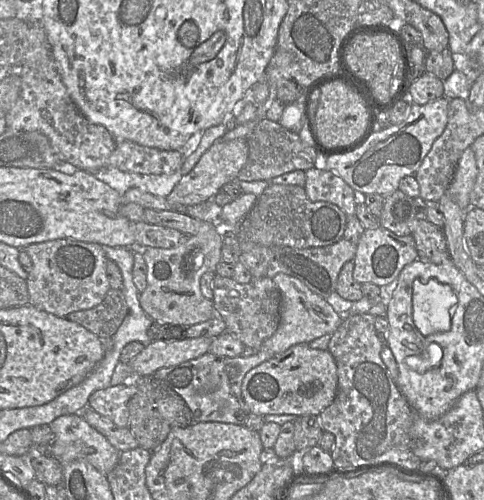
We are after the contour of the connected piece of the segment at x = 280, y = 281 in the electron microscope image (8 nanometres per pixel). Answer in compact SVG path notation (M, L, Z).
M278 273L272 279L281 295L280 322L275 333L261 345L261 350L277 355L294 345L309 344L323 335L332 334L343 321L326 299L311 291L299 279L284 273Z

